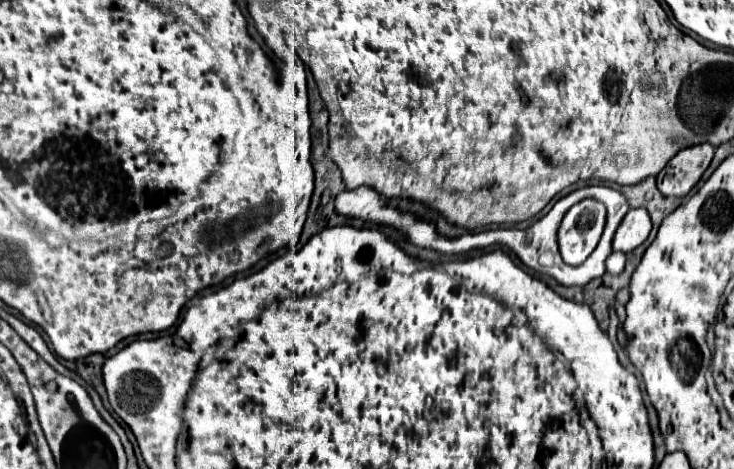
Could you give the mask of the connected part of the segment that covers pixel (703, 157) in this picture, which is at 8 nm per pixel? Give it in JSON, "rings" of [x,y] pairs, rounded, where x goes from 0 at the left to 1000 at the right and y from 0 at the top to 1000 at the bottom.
{"rings":[[[967,305],[946,309],[929,318],[899,369],[896,369],[896,403],[905,416],[932,420],[940,403],[954,386],[956,369],[965,360],[973,335],[973,313]]]}

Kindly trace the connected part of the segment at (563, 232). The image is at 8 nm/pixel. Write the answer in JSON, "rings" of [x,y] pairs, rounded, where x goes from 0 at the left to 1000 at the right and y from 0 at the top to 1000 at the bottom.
{"rings":[[[812,424],[785,433],[768,463],[760,493],[760,522],[768,561],[793,565],[812,531],[823,493],[826,441]]]}

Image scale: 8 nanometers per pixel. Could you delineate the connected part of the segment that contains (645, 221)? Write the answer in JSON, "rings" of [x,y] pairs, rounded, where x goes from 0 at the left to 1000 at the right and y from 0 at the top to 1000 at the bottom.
{"rings":[[[858,446],[847,467],[845,484],[839,488],[834,531],[845,539],[858,539],[872,527],[886,501],[888,475],[880,446]]]}

